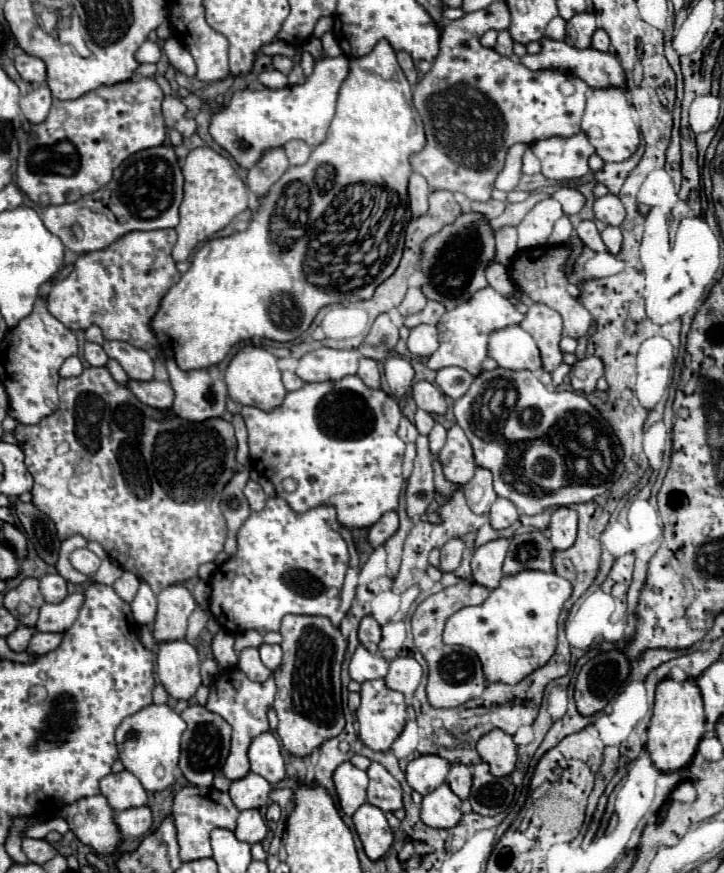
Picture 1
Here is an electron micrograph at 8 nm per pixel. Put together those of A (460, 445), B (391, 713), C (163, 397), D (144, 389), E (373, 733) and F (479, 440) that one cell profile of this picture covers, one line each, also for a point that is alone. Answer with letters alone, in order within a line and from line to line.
A
B E
C D
F

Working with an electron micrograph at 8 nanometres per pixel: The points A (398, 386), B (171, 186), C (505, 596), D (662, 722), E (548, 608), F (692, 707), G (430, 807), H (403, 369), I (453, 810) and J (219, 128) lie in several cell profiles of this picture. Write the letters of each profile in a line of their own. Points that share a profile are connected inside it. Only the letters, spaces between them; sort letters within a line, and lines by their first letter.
A H
B
C E
D F
G I
J

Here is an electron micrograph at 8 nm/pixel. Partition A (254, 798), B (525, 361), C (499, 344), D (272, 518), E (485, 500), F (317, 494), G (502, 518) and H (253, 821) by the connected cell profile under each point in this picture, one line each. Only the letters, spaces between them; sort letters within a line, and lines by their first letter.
A
B C
D
E
F
G
H

